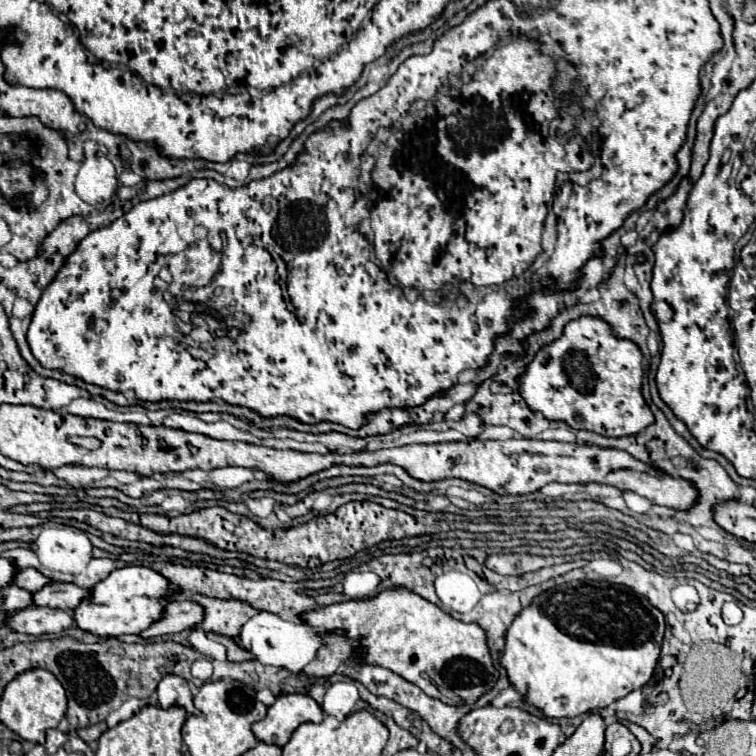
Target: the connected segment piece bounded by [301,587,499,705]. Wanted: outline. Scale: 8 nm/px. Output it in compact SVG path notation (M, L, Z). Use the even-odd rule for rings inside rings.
M403 587L385 589L369 599L351 599L307 611L301 621L309 627L323 627L327 631L357 631L361 645L355 651L359 651L367 663L391 669L447 705L475 703L499 677L485 645L485 633L479 625L465 625Z

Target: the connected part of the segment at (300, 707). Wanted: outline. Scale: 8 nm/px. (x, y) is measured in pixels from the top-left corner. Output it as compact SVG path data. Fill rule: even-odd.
M279 695L269 707L267 717L253 725L259 741L283 747L301 723L321 723L323 709L309 695Z

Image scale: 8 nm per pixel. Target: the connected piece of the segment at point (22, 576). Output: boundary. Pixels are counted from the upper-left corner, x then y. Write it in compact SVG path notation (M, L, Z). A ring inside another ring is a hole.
M21 569L19 575L15 575L15 587L23 587L27 591L39 591L39 587L51 583L45 575L41 575L37 569Z

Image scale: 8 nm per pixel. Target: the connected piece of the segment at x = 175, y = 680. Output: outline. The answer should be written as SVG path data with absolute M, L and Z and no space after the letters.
M165 675L159 685L157 685L157 695L159 695L159 707L167 709L173 705L183 707L189 715L195 713L193 707L193 695L191 689L187 685L187 681L183 677L177 675Z

